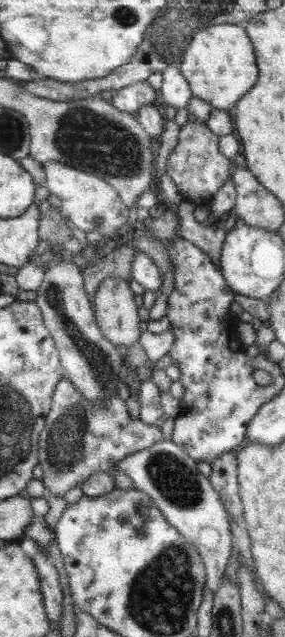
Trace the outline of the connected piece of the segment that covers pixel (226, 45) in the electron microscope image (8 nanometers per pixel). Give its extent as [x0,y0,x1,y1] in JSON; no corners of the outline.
[180,24,258,112]

